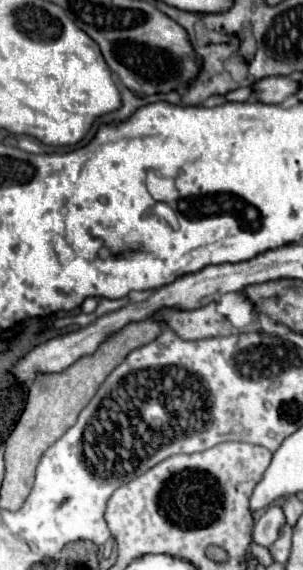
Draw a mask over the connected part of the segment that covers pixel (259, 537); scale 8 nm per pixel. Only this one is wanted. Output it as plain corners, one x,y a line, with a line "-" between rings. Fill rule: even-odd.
277,504
269,506
261,514
261,518
255,522
255,528
253,528
253,540
255,540
255,544
271,548
271,544
279,538
283,526
285,526
285,514
283,514
283,510

